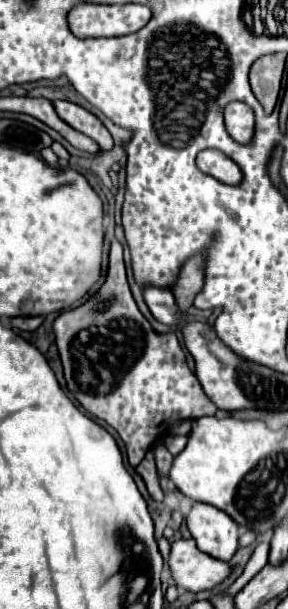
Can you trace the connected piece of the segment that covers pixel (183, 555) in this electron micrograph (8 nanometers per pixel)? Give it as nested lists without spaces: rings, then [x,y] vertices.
[[[173,540],[169,550],[169,574],[175,586],[199,592],[221,584],[229,576],[229,564],[201,552],[195,540]]]

